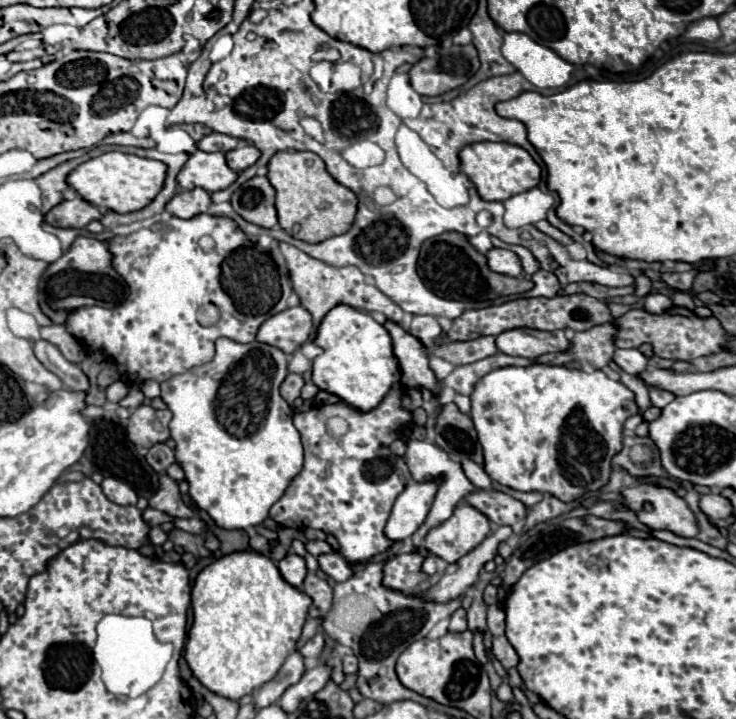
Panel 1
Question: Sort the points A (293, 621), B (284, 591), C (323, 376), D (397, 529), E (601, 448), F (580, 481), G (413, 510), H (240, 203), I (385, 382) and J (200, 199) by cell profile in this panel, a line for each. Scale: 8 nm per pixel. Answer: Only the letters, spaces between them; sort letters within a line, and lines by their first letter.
A B
C I
D G
E F
H
J

